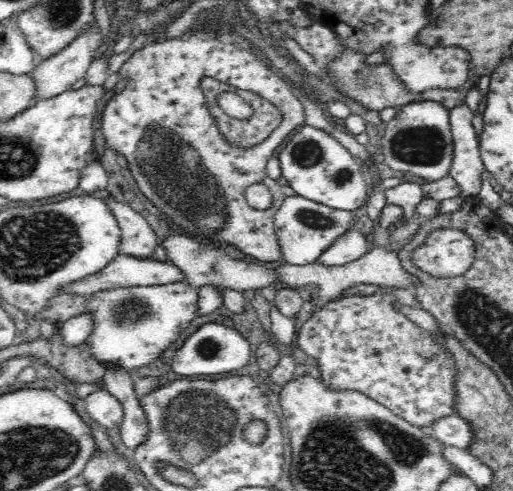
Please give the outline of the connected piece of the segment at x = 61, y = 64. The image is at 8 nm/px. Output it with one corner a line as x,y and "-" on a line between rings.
97,23
92,27
85,29
69,46
66,46
61,52
54,54
46,59
38,59
35,68
32,70
31,77
33,77
33,83
35,83
35,103
43,102
43,100
49,100
51,97
56,97
62,92
68,91
72,84
75,84
77,80
84,78
85,72
91,62
93,62
93,54
95,54
95,48
101,44
101,32

